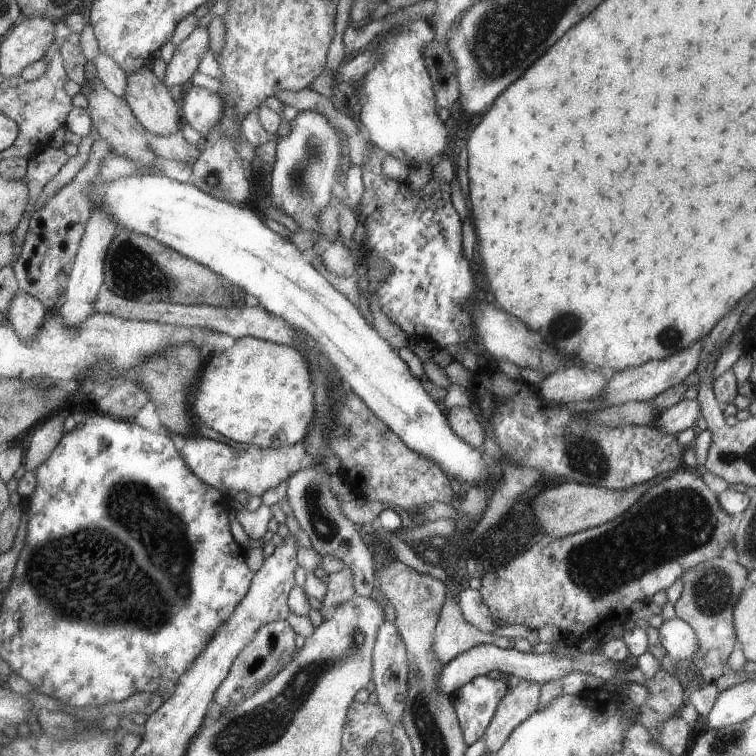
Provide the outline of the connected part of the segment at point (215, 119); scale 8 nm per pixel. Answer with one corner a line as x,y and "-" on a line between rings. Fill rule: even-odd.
190,82
184,86
186,95
181,101
183,123
188,123
200,136
206,137
223,118
225,102
210,89
203,89

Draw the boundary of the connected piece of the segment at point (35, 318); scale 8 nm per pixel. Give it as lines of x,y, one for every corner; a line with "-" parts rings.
16,292
8,308
9,324
17,331
24,342
32,342
46,318
45,304
26,292

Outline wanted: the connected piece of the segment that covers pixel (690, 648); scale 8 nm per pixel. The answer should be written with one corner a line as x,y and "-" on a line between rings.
682,619
665,620
658,629
662,646
675,661
691,660
699,649
699,638
691,624

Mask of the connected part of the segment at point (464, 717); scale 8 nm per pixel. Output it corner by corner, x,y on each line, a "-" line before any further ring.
480,675
449,695
470,746
483,738
498,703
510,687
506,680

